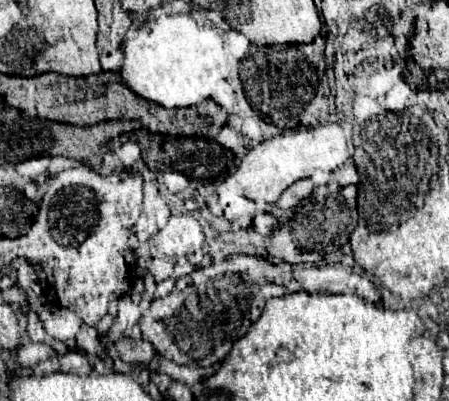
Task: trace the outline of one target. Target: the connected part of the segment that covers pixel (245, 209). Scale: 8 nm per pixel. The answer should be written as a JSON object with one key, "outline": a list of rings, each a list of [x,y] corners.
{"outline":[[[240,198],[240,200],[236,200],[236,202],[232,202],[232,204],[228,204],[228,206],[224,208],[224,218],[226,218],[228,222],[232,222],[234,226],[250,228],[256,212],[258,212],[258,208],[256,208],[256,204],[254,204],[252,200]]]}

